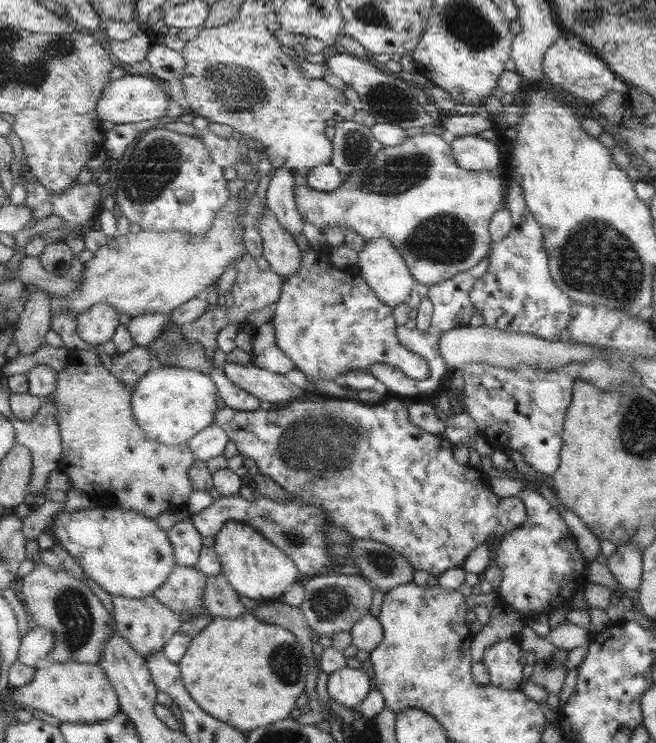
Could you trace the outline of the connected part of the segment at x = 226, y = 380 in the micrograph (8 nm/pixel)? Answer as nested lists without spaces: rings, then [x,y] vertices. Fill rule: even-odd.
[[[217,347],[215,356],[212,356],[216,362],[216,368],[211,372],[211,377],[218,386],[218,394],[224,401],[224,404],[234,409],[244,411],[254,411],[261,406],[261,399],[254,394],[247,392],[244,388],[237,386],[225,373],[224,366],[226,353]]]

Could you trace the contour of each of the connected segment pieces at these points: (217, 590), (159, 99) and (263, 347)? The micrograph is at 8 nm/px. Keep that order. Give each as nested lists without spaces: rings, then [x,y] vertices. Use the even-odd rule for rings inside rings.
[[[221,574],[208,577],[203,604],[205,609],[215,617],[237,618],[249,611],[239,600],[239,595],[228,578]]]
[[[134,71],[112,80],[110,85],[103,89],[103,96],[98,102],[98,115],[102,121],[109,121],[115,125],[164,119],[170,103],[168,95],[159,88],[157,82],[145,78],[145,73]]]
[[[273,318],[267,324],[255,328],[250,354],[253,364],[277,374],[283,375],[297,369],[291,357],[279,348]]]

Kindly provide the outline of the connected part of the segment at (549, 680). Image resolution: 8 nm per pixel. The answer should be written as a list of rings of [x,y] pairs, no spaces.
[[[528,625],[523,630],[523,648],[535,650],[535,663],[527,673],[530,680],[545,688],[548,694],[555,693],[558,696],[570,669],[566,666],[570,650],[555,646],[549,636],[539,636]]]

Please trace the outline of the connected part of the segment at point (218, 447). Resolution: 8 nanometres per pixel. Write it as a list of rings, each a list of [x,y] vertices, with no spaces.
[[[217,424],[204,428],[198,435],[188,442],[197,461],[208,461],[217,458],[225,452],[230,436]]]

